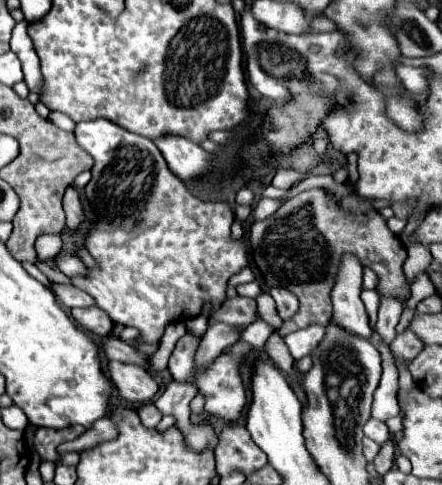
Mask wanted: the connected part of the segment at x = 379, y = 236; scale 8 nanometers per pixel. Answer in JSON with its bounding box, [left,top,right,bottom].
[248,189,410,337]

